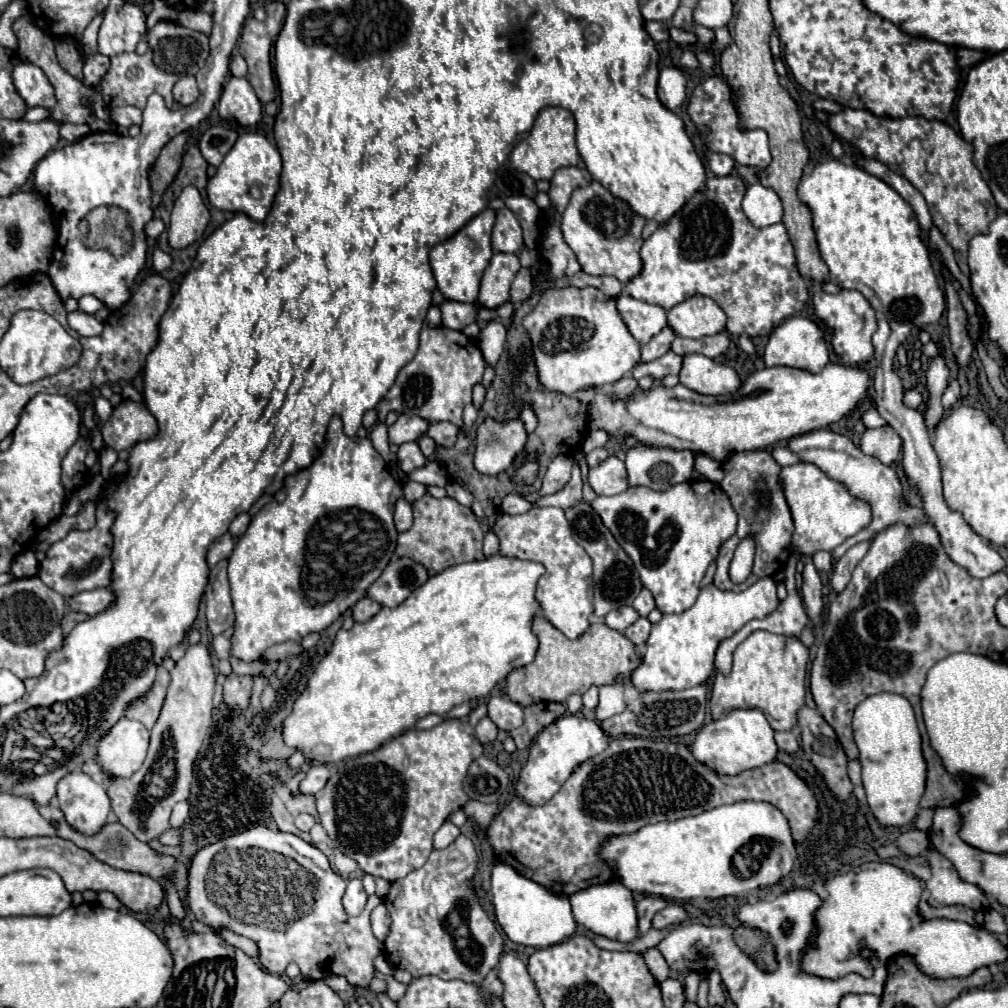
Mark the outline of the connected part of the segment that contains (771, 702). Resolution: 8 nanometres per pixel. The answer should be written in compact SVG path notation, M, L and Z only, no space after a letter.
M766 630L752 632L736 650L730 674L716 674L710 698L712 718L724 718L736 708L756 708L764 712L774 730L792 730L796 726L796 712L804 706L806 696L806 668L808 648L788 636L778 636Z

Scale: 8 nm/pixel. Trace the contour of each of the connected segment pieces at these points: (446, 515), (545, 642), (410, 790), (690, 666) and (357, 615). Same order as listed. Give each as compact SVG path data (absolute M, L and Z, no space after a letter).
M428 492L412 504L414 510L414 524L410 530L398 534L398 556L408 556L428 568L430 576L436 576L444 572L446 568L452 568L462 562L474 562L482 560L482 538L484 532L474 516L474 512L462 504L458 504L454 498L446 496L442 500L432 498Z
M538 614L532 620L532 632L538 638L536 658L524 668L514 668L506 676L504 688L508 698L520 706L530 706L540 700L564 702L570 694L584 694L592 684L612 684L612 680L616 680L618 674L632 672L632 650L634 668L640 664L634 644L624 634L608 628L604 622L594 622L580 638L568 640L558 628L554 628L544 616Z
M444 720L430 730L412 728L388 740L376 752L344 760L328 778L316 800L320 824L324 826L332 848L356 860L366 874L380 876L388 882L402 880L412 870L422 868L430 852L434 850L434 832L452 812L460 810L468 802L468 794L464 792L464 776L468 772L468 766L480 754L482 744L476 740L474 730L466 722Z
M760 578L744 592L724 592L714 584L702 588L692 608L682 614L664 614L660 622L652 624L646 640L646 652L642 656L644 664L630 676L632 686L642 692L664 692L704 684L714 676L714 652L720 640L738 632L746 622L768 616L776 608L778 596L774 578Z
M364 596L364 598L360 598L360 600L354 604L352 614L354 614L354 620L356 620L356 622L366 622L366 620L370 620L378 610L380 610L380 604L376 604L376 602L370 600L368 596Z

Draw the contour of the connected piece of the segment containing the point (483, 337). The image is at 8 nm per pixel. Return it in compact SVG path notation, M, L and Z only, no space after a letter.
M496 320L488 322L476 340L476 346L482 352L486 366L492 366L492 368L496 366L496 362L504 350L504 342L506 342L506 328Z

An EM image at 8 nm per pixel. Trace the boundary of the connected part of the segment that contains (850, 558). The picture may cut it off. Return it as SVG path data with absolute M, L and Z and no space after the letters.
M858 542L854 544L836 564L834 572L832 572L832 588L836 592L842 592L846 588L846 584L850 582L850 576L852 576L852 570L856 568L856 564L864 558L864 554L868 552L868 542Z

